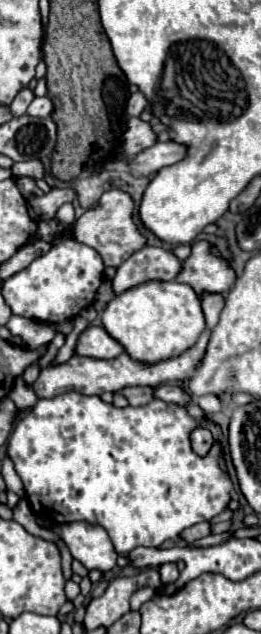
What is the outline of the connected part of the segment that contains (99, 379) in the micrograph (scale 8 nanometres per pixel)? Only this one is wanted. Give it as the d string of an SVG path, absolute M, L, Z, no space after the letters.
M203 331L201 339L189 351L185 351L181 357L167 359L157 365L137 363L127 353L121 353L115 359L91 359L91 357L73 355L67 363L43 367L37 381L33 383L33 389L39 399L45 399L45 397L55 397L55 395L61 395L67 391L77 391L83 395L101 395L105 391L115 393L129 385L161 385L161 383L169 383L169 381L191 379L195 373L195 363L203 357L203 353L207 349L207 339L209 339L209 331Z

